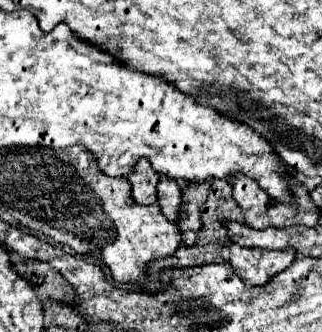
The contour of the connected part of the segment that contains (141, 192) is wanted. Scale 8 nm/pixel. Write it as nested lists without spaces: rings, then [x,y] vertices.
[[[140,159],[136,165],[136,171],[128,175],[128,181],[132,183],[132,199],[140,205],[152,205],[156,203],[156,185],[158,185],[158,173],[150,167],[148,159]]]

